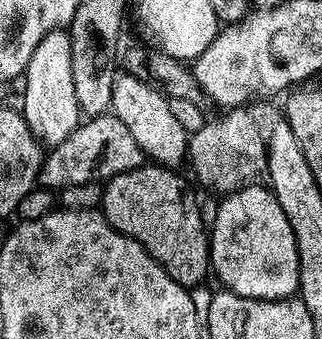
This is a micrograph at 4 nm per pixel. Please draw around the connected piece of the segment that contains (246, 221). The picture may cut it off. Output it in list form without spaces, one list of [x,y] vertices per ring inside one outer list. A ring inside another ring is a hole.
[[[268,187],[245,188],[226,195],[217,208],[217,217],[211,220],[209,238],[209,263],[212,275],[222,280],[228,291],[243,298],[256,300],[287,300],[299,292],[299,250],[287,214],[279,206]]]

